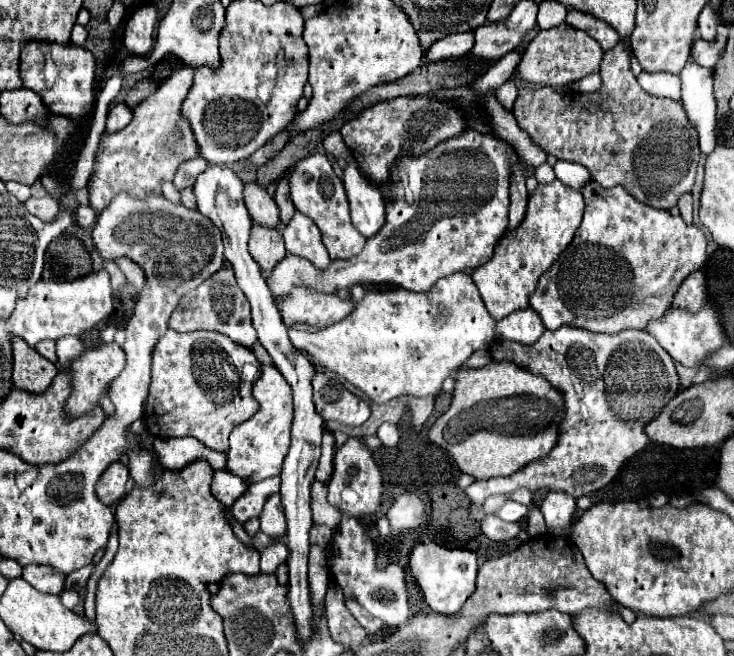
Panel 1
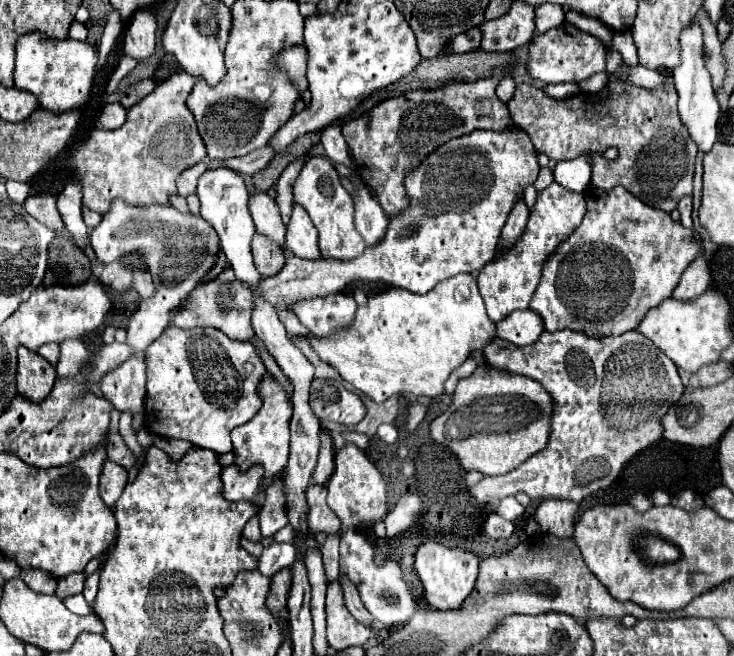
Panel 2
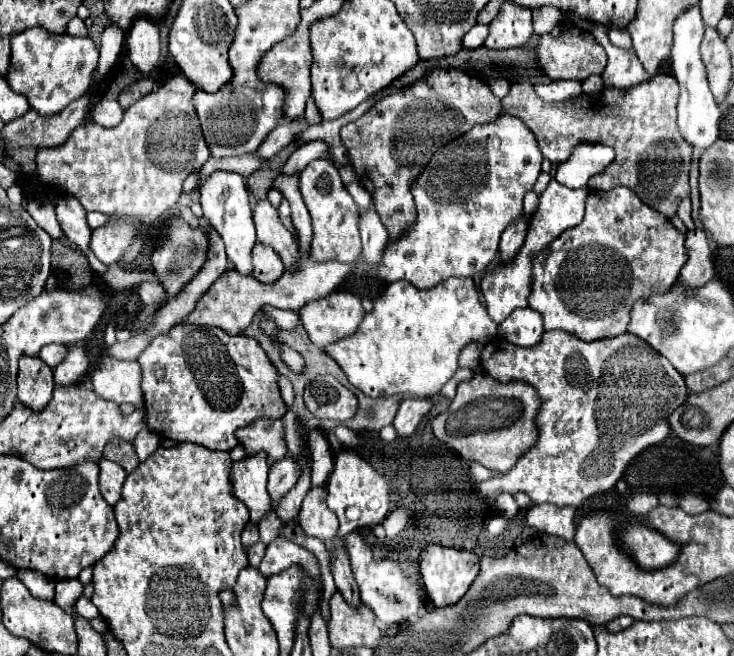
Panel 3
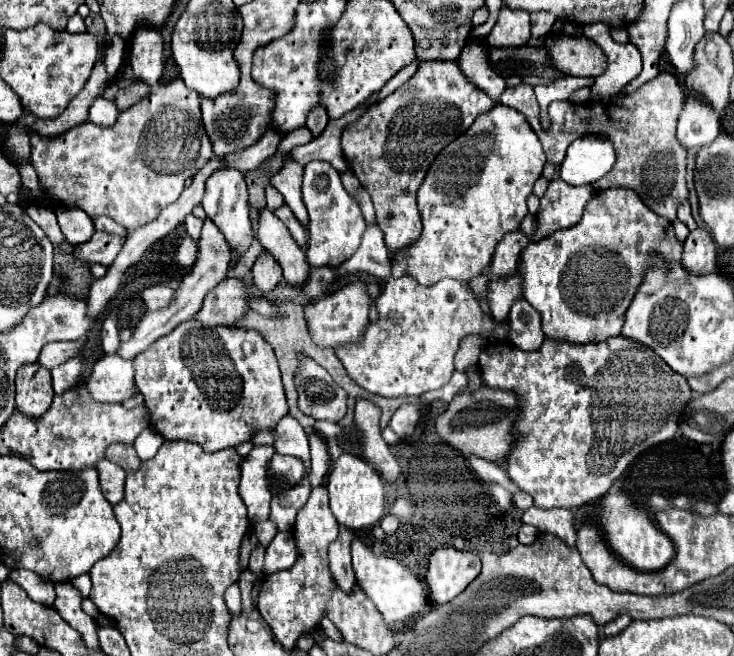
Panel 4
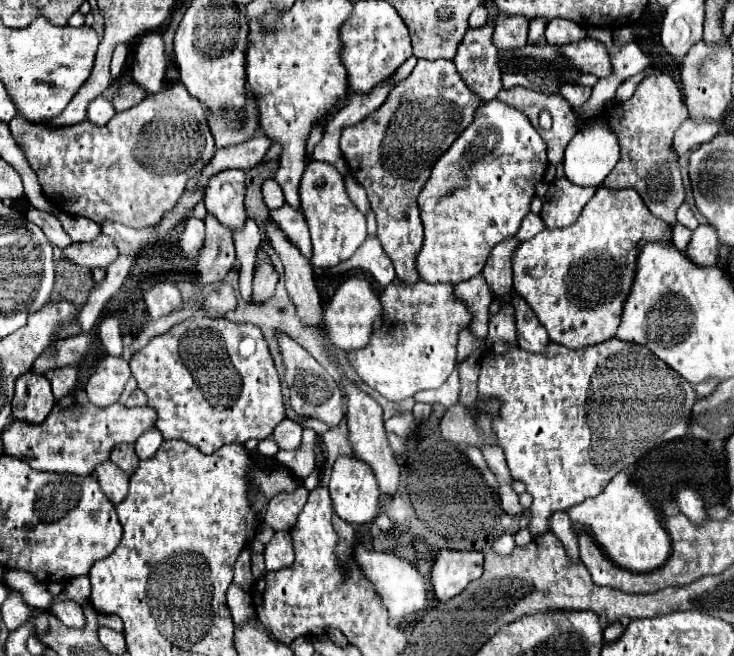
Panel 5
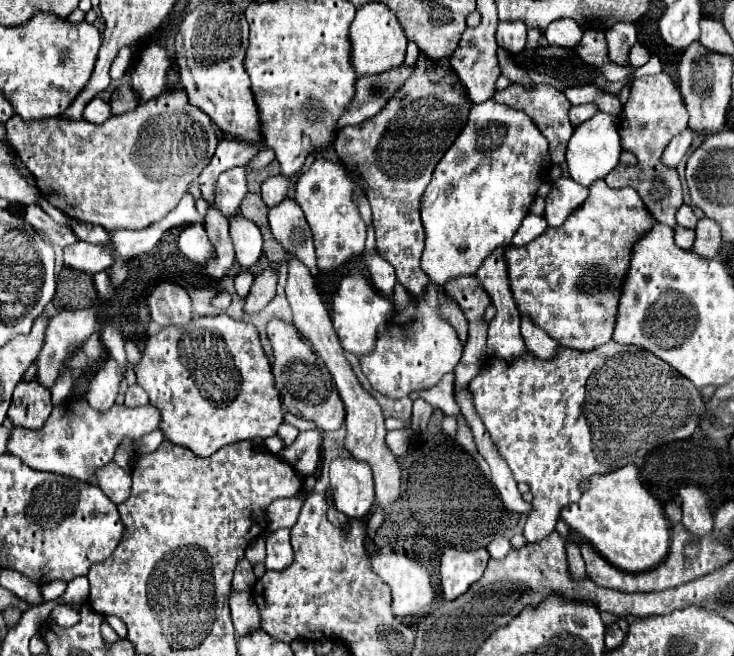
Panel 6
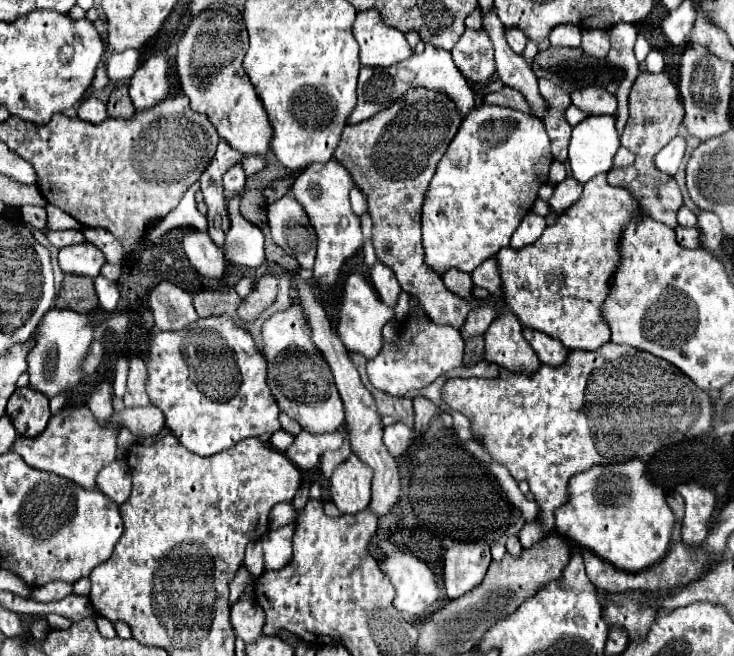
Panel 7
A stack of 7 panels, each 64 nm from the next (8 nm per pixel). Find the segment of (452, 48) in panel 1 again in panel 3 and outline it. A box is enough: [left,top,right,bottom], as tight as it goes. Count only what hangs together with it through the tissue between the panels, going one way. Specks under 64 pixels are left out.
[462,24,488,48]

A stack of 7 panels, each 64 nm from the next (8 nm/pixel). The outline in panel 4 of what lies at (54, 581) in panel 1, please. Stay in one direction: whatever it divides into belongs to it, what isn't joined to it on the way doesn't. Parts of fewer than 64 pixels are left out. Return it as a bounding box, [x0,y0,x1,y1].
[8,570,54,606]

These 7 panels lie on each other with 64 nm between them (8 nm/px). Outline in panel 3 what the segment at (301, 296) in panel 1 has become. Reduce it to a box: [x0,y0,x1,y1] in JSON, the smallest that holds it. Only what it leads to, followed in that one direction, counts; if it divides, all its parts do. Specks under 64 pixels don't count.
[298,290,366,348]

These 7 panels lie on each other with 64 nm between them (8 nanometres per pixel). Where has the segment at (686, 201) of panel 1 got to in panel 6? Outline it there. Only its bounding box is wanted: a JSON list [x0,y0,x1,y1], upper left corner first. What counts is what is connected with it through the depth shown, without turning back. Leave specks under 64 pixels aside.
[676,204,698,228]

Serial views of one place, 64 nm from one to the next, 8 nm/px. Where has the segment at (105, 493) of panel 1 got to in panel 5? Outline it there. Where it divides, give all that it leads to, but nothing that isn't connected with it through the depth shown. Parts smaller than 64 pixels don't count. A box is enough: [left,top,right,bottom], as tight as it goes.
[96,460,128,504]

